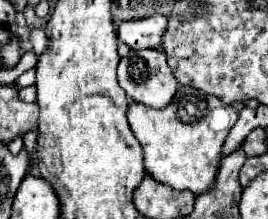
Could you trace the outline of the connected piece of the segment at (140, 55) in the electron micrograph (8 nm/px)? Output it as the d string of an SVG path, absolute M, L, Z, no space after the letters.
M130 50L130 54L118 64L118 84L130 100L150 108L168 106L178 90L178 80L168 68L166 54L162 54L162 50Z

